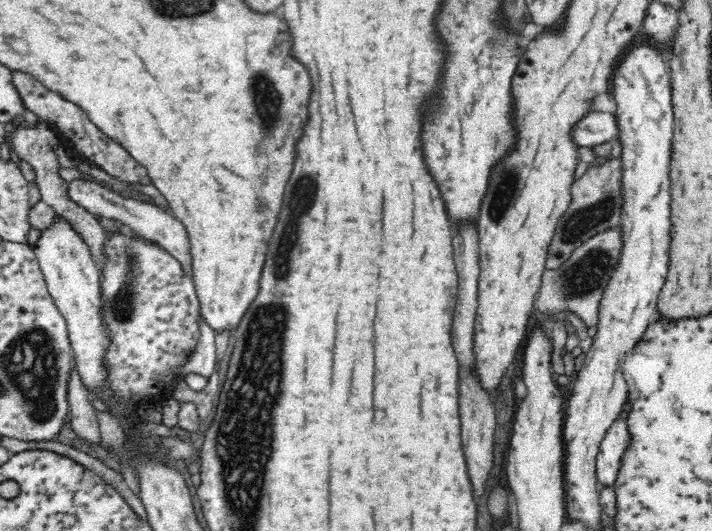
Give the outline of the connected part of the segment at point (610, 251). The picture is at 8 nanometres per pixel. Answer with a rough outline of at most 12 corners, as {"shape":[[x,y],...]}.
{"shape":[[620,227],[582,242],[544,269],[535,308],[598,325],[620,260]]}

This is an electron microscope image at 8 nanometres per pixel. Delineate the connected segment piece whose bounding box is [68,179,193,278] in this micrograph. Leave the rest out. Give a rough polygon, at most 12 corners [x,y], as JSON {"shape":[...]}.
{"shape":[[74,179],[68,197],[88,213],[158,242],[192,278],[182,222],[151,203]]}

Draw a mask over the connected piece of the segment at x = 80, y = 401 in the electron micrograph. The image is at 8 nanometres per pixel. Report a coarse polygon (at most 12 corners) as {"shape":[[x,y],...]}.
{"shape":[[75,368],[67,391],[72,432],[90,446],[103,432]]}

